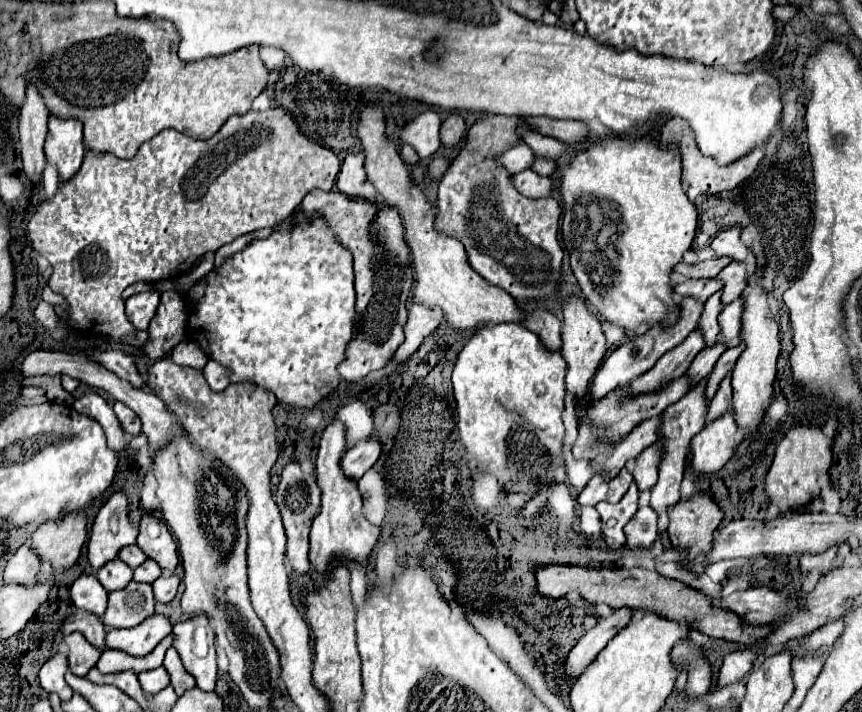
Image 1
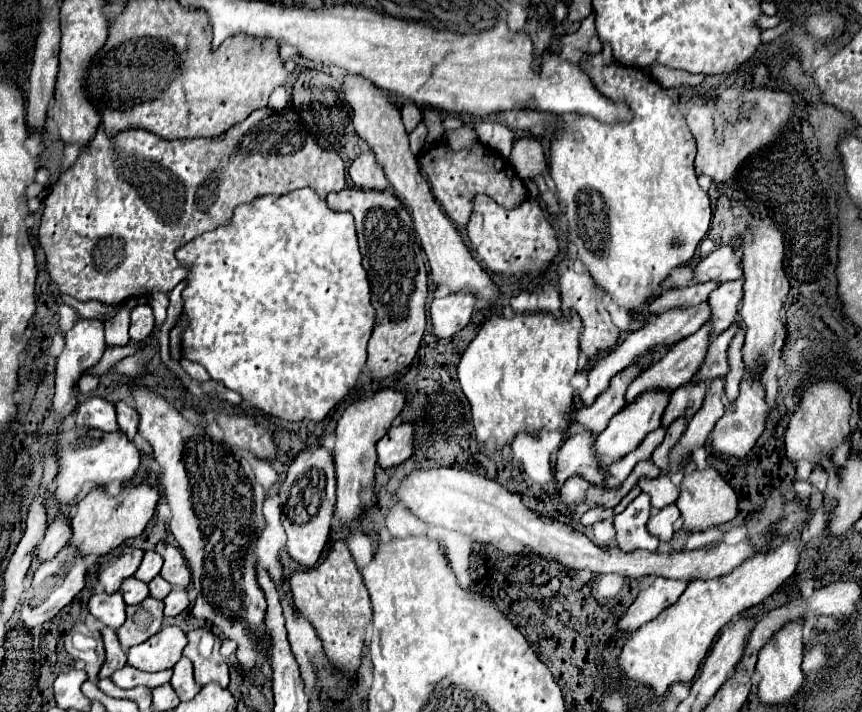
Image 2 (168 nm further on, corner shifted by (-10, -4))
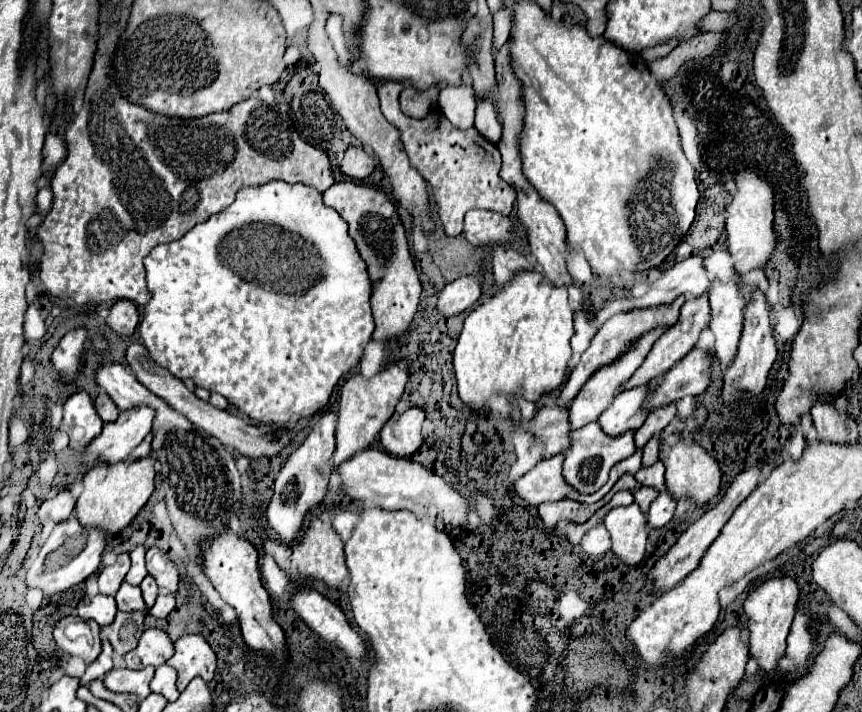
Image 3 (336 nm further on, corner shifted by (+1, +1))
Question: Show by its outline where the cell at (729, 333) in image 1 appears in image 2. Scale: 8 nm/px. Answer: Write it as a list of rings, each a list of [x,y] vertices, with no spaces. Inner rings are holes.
[[[732,323],[724,333],[720,333],[718,337],[712,339],[712,345],[710,345],[710,351],[708,351],[708,357],[704,361],[704,365],[700,367],[700,371],[696,373],[696,379],[698,381],[710,381],[718,375],[724,375],[728,373],[728,347],[730,347],[730,341],[734,339],[734,335],[738,333],[738,325]]]

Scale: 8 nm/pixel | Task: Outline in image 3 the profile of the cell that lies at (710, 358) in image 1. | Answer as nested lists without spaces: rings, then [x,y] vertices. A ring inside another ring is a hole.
[[[675,404],[671,406],[665,406],[663,410],[659,408],[657,412],[651,412],[645,420],[645,424],[635,432],[635,448],[643,448],[653,436],[657,436],[677,414],[677,408]]]

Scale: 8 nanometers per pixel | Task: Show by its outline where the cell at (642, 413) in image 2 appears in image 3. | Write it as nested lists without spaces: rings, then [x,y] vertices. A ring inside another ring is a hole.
[[[591,422],[585,428],[579,428],[577,432],[571,432],[569,438],[571,438],[571,450],[567,450],[567,454],[565,454],[563,478],[569,486],[573,486],[581,494],[597,492],[607,482],[609,470],[617,462],[633,456],[633,452],[635,452],[633,432],[627,432],[625,436],[621,436],[621,440],[607,440],[605,432],[601,432],[601,428],[597,428],[597,422]]]

